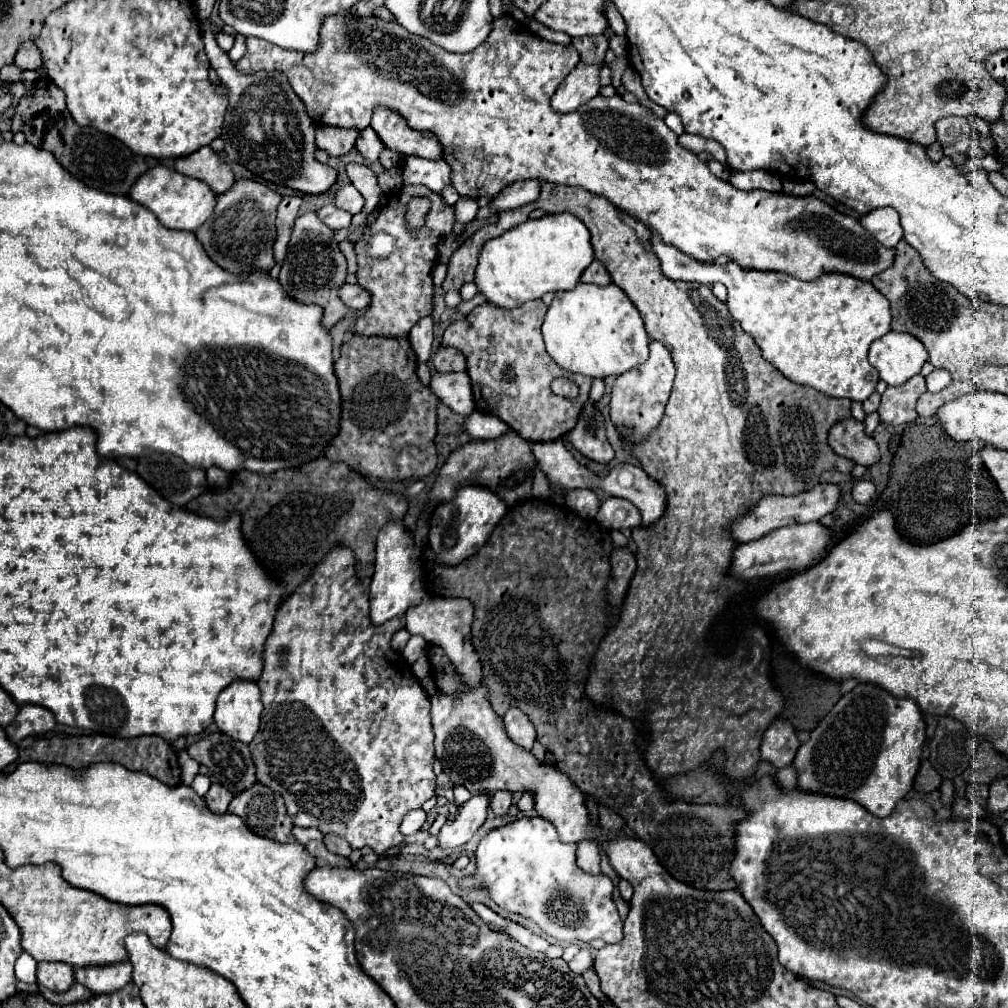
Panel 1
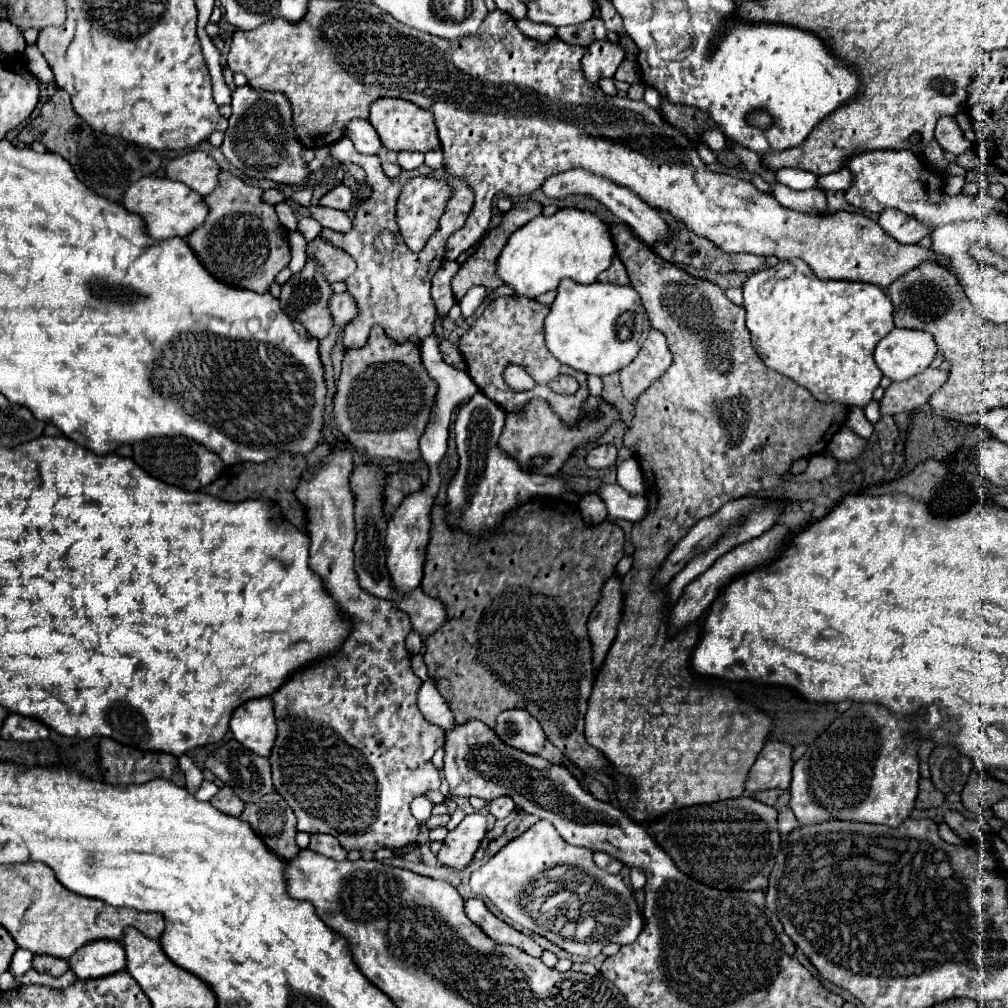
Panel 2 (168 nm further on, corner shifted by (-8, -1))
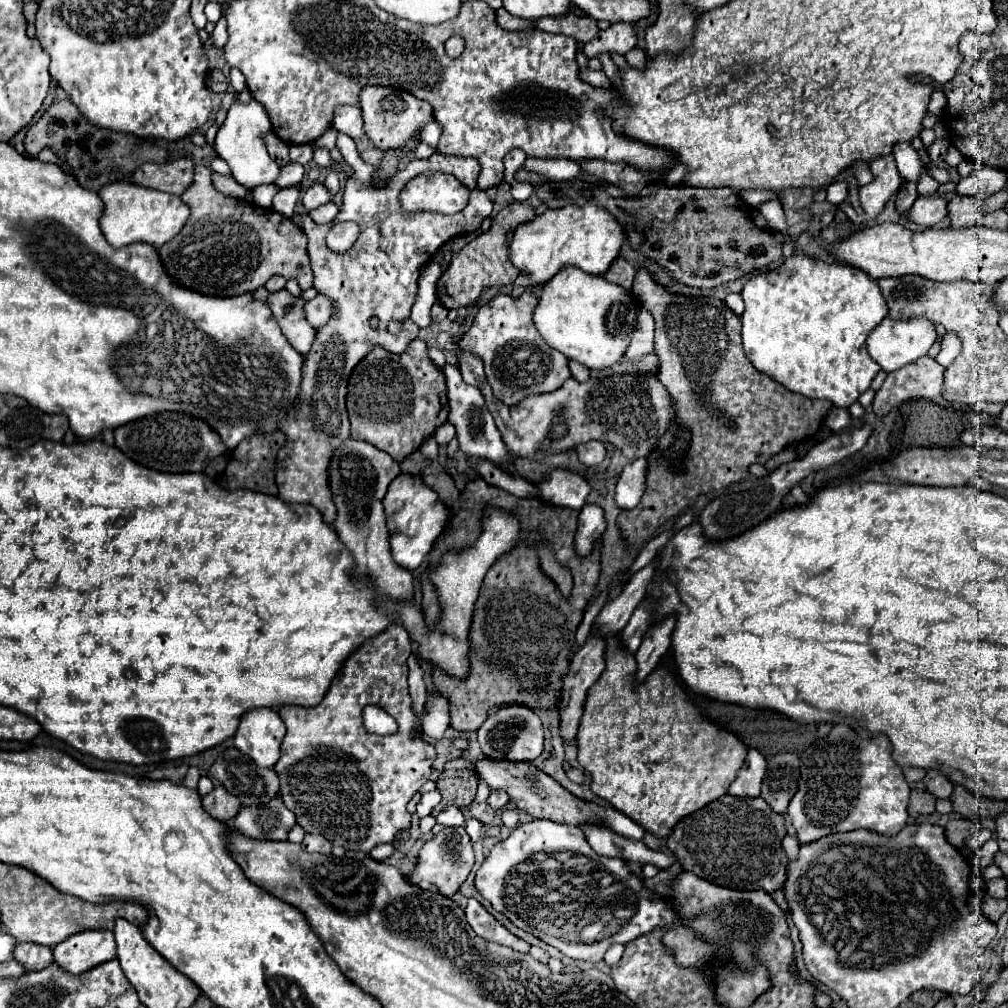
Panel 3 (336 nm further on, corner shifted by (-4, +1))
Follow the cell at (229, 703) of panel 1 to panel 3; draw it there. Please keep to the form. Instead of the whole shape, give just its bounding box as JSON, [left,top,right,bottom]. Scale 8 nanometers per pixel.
[234,708,286,768]

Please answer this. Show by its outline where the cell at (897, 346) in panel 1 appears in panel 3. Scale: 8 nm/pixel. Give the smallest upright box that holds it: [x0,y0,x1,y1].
[868,318,936,372]

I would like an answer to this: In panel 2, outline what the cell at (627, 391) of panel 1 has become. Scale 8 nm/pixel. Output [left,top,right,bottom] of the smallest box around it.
[622,328,672,398]

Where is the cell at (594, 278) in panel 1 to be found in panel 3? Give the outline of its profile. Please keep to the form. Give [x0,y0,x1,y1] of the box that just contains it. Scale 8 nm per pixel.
[604,256,634,292]

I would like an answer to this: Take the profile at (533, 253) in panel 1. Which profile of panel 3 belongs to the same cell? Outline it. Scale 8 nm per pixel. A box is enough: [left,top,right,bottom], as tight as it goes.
[510,204,624,284]

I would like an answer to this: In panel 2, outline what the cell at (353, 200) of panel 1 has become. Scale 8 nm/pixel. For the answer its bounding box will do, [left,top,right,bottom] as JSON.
[320,184,354,212]

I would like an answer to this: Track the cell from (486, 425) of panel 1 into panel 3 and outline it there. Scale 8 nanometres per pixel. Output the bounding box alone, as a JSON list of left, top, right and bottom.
[442,364,512,466]

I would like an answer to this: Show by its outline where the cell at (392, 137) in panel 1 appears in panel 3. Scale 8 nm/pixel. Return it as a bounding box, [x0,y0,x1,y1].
[360,86,434,150]

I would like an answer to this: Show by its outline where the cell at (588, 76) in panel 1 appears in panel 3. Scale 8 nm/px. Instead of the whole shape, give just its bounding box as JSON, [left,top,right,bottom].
[582,22,636,58]

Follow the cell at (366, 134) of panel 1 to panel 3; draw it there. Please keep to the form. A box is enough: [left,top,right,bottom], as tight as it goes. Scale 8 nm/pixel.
[334,106,364,140]

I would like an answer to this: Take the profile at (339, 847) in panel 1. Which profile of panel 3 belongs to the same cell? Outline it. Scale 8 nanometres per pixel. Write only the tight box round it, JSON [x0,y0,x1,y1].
[302,834,332,854]

